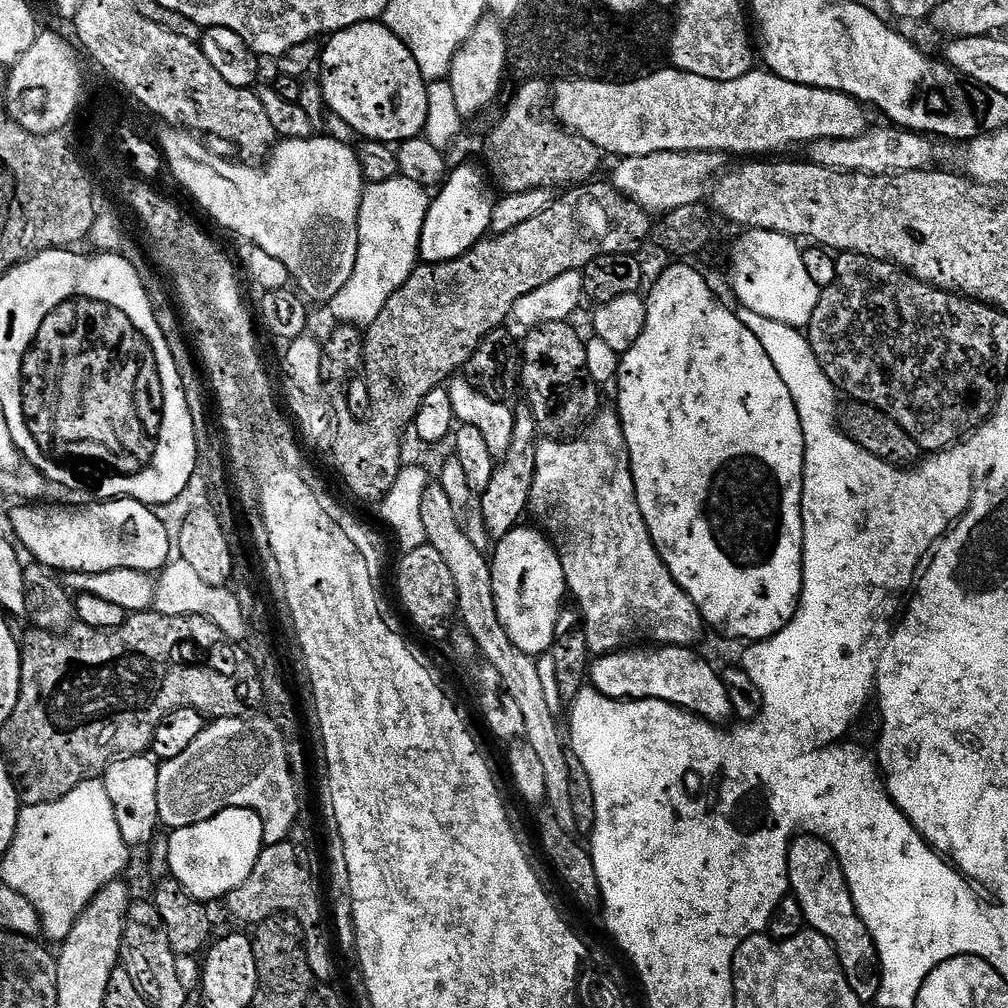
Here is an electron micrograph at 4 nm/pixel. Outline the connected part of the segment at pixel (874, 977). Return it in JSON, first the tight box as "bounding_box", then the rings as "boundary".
{"bounding_box":[790,834,882,1002],"boundary":[[[807,834],[797,835],[790,853],[790,866],[800,874],[791,883],[791,891],[795,896],[797,894],[805,914],[812,919],[811,927],[835,944],[840,961],[844,963],[844,973],[854,986],[854,994],[858,994],[858,998],[865,1002],[875,1001],[880,995],[882,983],[876,943],[856,908],[852,887],[848,884],[848,874],[835,848],[827,840]]]}

